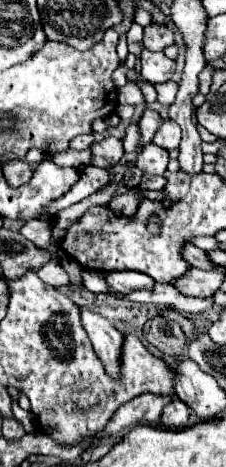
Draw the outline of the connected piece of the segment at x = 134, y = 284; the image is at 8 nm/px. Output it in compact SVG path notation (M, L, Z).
M108 272L104 274L108 286L112 292L118 294L130 294L134 290L152 290L154 280L142 272Z

